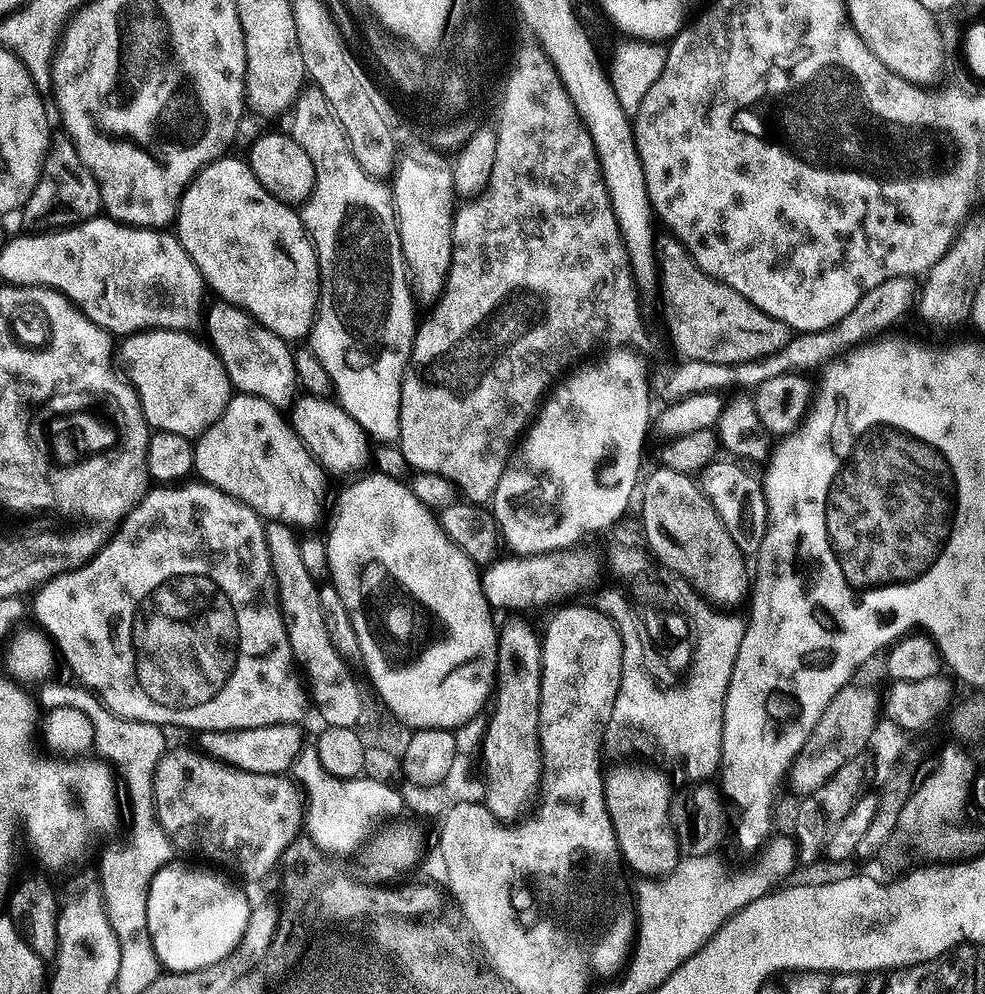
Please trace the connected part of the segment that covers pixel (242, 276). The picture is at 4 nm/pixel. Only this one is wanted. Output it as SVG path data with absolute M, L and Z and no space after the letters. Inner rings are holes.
M225 154L214 161L213 164L207 164L189 184L184 192L184 197L180 199L180 208L176 211L174 235L182 242L186 254L190 254L194 266L198 266L205 285L211 291L213 288L220 295L217 297L223 303L232 304L235 308L248 312L258 323L266 326L275 336L280 336L284 340L295 342L295 340L302 339L303 336L305 339L311 333L312 323L316 320L316 307L320 304L320 267L316 257L316 247L313 246L312 239L308 237L308 231L304 228L301 213L293 205L284 204L278 198L274 198L274 194L270 194L266 190L266 186L262 186L262 182L258 182L258 178L254 178L252 168L248 165L247 159L240 157L239 160L238 157L232 155Z

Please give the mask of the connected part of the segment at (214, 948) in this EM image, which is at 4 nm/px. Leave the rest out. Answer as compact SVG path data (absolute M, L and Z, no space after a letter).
M179 862L167 864L154 874L148 887L146 922L152 939L152 949L160 959L161 965L171 973L195 972L199 968L210 967L212 963L228 956L237 941L242 938L247 918L250 916L247 891L243 892L242 889L235 888L227 880L229 879L227 875L208 866L200 867L204 868L195 868L192 864L179 864Z

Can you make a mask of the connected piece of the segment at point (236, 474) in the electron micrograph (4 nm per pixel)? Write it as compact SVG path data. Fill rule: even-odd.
M233 395L226 410L195 441L193 462L195 475L201 481L226 494L238 502L250 506L265 521L277 524L316 524L320 520L320 503L328 492L326 473L323 466L308 452L300 435L292 429L285 413L266 398Z

